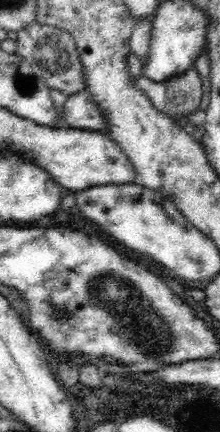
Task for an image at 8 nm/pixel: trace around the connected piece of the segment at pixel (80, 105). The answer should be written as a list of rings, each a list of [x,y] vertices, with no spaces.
[[[82,90],[75,94],[69,94],[64,105],[63,123],[66,126],[108,133],[104,115],[96,103],[91,100],[89,93]]]

